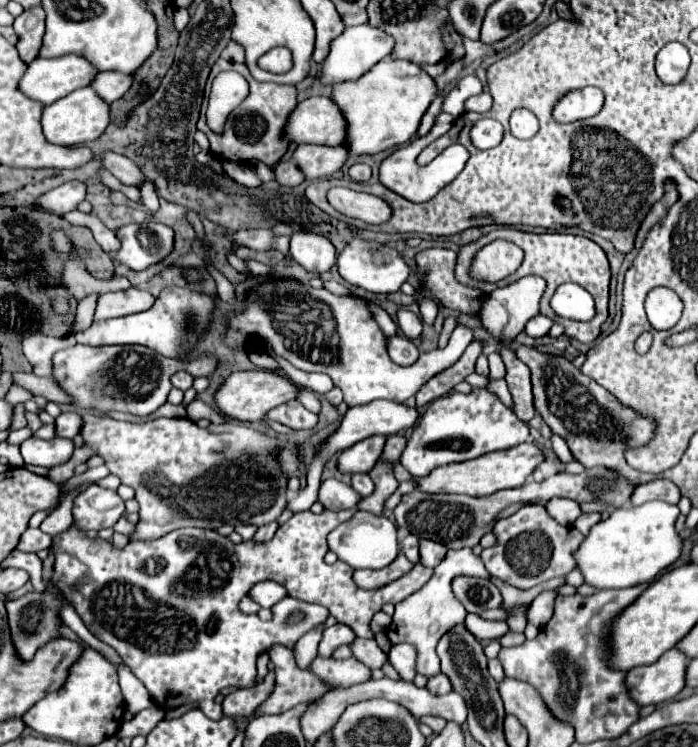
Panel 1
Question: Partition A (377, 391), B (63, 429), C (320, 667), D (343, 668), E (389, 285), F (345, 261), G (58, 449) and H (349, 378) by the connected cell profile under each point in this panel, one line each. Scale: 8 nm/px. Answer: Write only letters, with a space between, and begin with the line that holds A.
A H
B
C D
E F
G

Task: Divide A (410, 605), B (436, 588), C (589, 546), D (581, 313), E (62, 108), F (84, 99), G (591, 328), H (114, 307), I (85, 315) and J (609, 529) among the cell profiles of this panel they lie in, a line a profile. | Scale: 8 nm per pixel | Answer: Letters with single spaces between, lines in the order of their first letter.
A B
C J
D
E F
G
H
I

